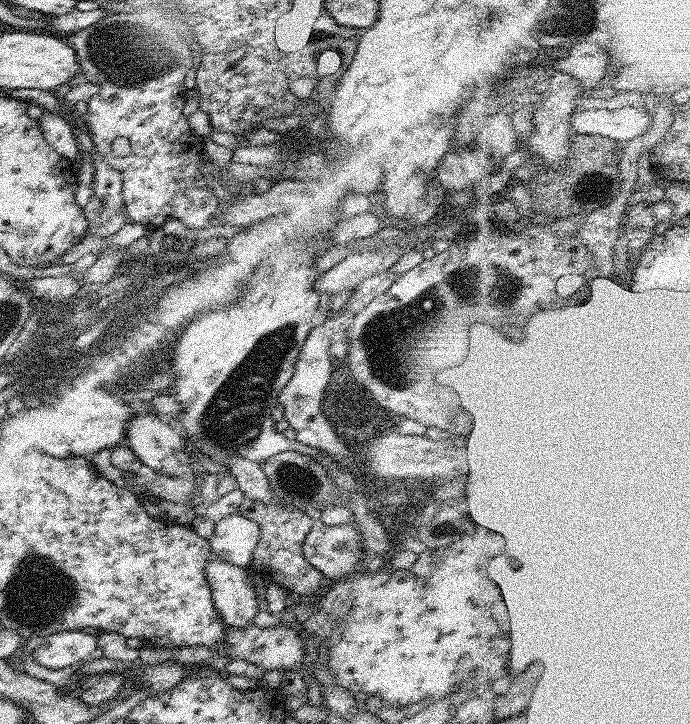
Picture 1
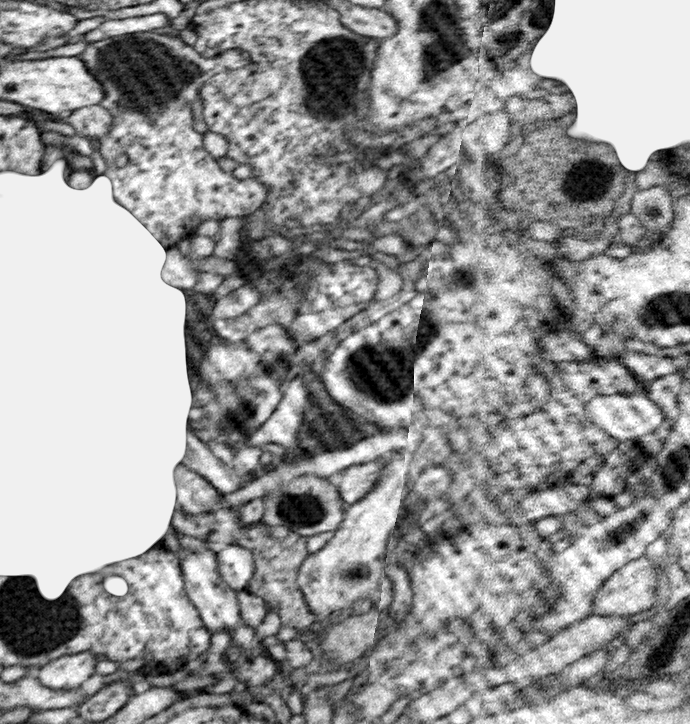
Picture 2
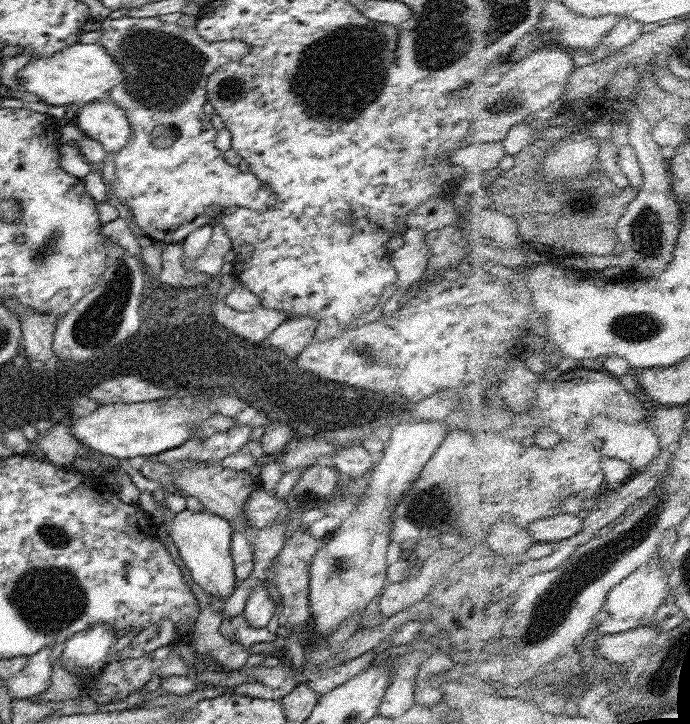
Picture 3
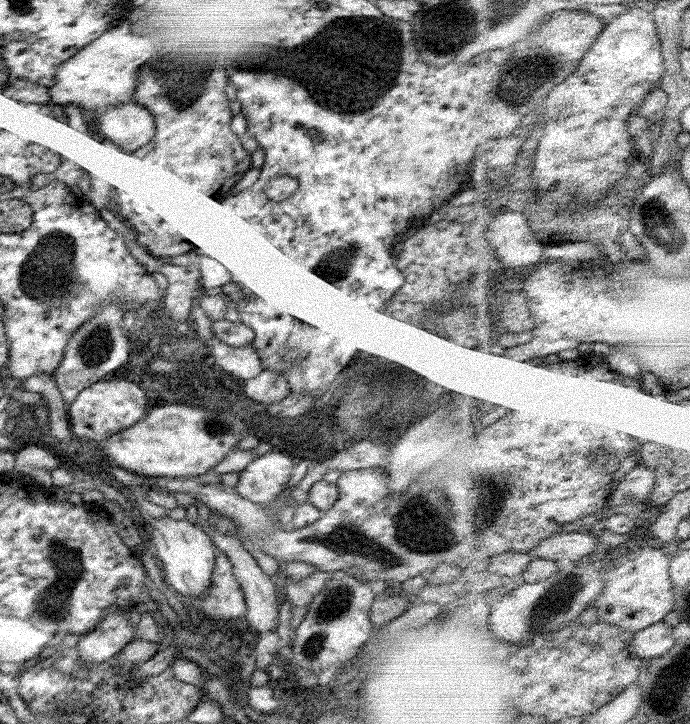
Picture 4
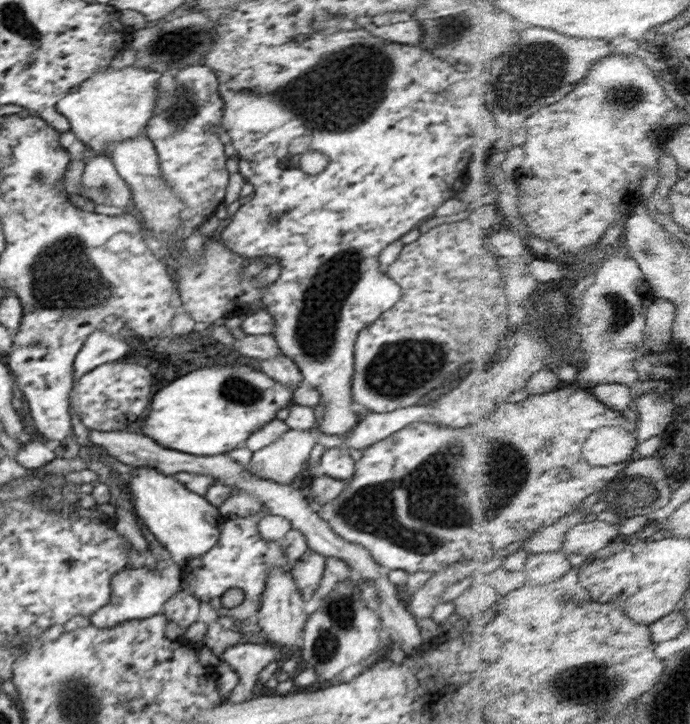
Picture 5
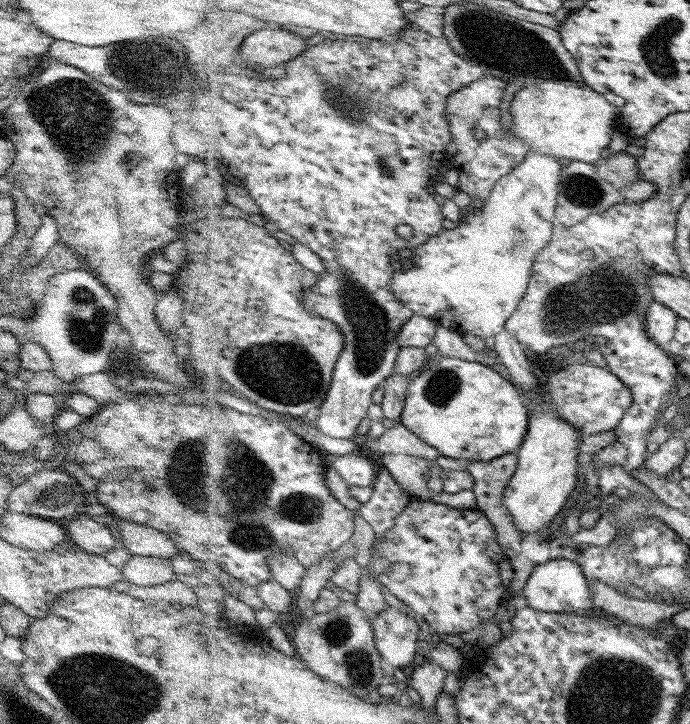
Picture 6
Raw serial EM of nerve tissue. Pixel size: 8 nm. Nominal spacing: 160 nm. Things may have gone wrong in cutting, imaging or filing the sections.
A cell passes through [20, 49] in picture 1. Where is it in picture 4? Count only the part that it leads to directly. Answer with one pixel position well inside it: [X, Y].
[105, 74]

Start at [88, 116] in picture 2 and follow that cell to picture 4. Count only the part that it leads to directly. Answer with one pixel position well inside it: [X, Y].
[128, 125]

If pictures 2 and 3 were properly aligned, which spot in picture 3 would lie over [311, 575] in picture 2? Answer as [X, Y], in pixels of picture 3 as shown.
[314, 558]

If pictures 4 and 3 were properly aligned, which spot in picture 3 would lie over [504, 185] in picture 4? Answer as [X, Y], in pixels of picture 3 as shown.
[500, 194]

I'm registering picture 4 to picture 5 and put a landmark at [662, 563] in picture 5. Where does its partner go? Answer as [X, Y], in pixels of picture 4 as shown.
[659, 570]

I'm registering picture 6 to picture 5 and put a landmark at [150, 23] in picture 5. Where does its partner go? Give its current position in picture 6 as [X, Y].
[539, 23]

